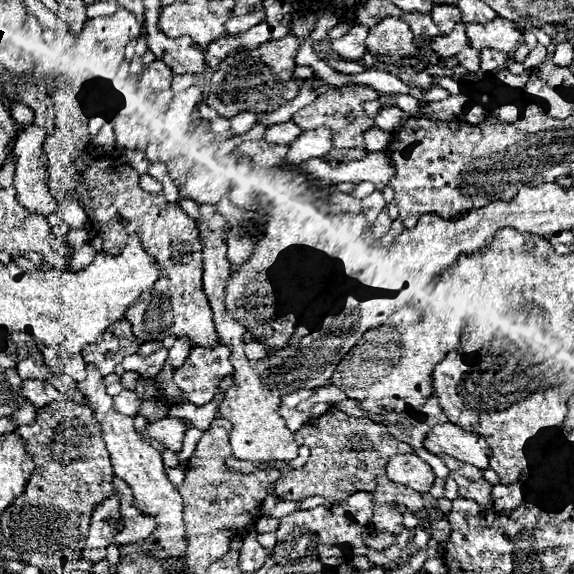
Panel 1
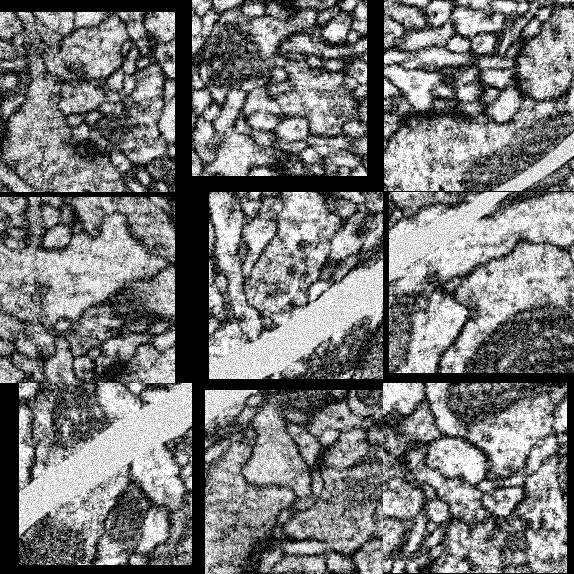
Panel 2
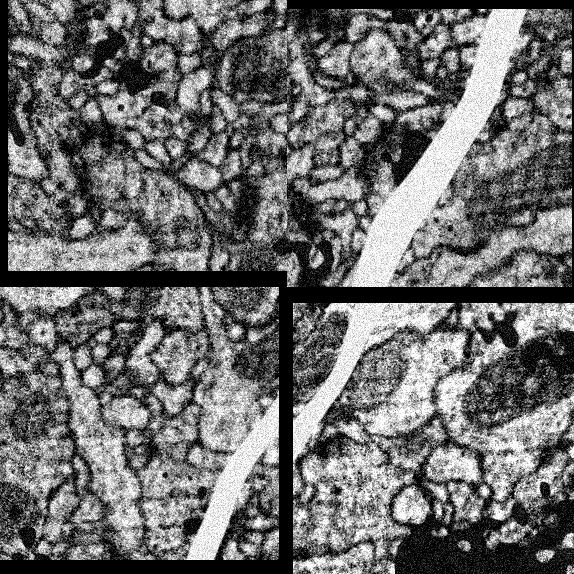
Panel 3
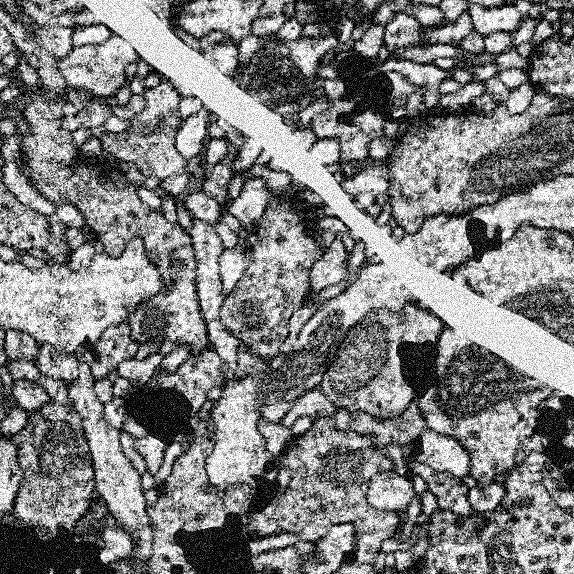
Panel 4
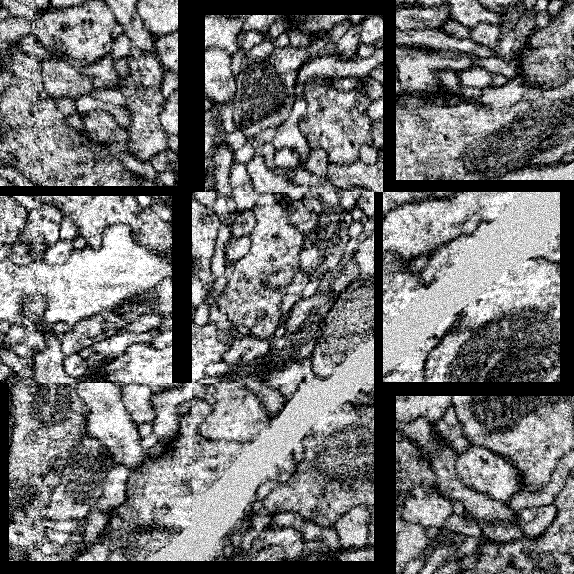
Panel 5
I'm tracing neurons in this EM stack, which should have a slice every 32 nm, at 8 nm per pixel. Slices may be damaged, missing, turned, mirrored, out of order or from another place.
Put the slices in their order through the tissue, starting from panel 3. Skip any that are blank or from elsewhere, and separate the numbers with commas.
3, 1, 4, 2, 5

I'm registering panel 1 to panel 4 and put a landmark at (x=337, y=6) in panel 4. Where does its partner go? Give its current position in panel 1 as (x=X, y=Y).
(x=314, y=4)

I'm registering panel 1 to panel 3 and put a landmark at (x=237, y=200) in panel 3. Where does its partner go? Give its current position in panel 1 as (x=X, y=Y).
(x=241, y=211)

